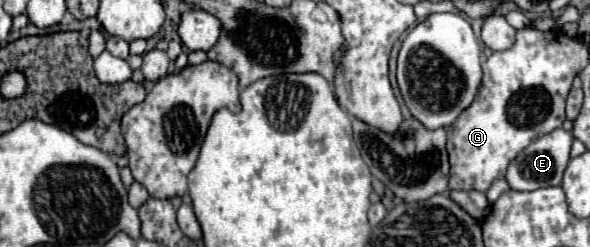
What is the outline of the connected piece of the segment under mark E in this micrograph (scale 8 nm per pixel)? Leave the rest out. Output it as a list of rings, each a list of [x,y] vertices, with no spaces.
[[[555,129],[539,139],[535,139],[527,149],[523,149],[507,167],[507,183],[515,191],[533,191],[537,187],[549,187],[549,185],[561,185],[563,171],[569,163],[569,151],[571,151],[573,135],[565,129]]]

